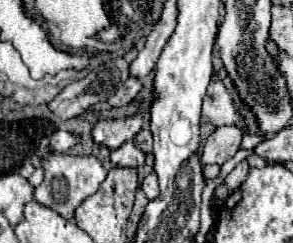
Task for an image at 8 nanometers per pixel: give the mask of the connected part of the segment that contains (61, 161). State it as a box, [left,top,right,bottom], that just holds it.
[35,152,107,220]

